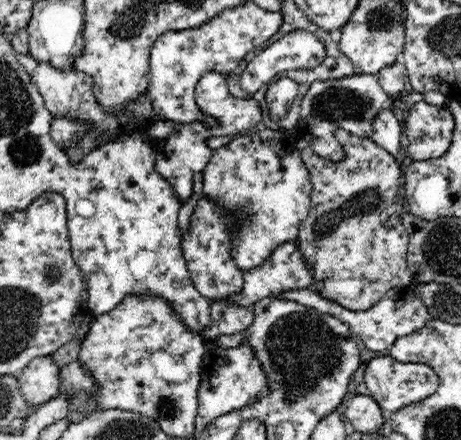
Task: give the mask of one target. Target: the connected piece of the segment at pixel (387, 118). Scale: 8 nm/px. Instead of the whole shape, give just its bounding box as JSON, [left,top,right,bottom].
[372,109,401,157]

